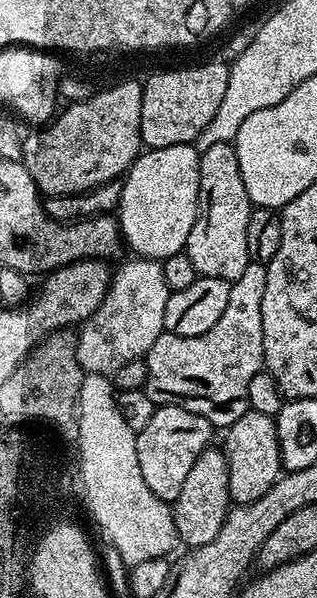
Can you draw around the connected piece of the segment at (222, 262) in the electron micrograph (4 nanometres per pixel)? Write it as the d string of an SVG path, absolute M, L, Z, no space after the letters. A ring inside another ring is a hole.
M233 143L217 144L204 150L198 161L198 217L194 230L188 234L184 251L192 266L196 266L199 276L233 282L244 274L252 262L248 254L248 218L252 211L250 195L240 174L240 162L236 158Z

